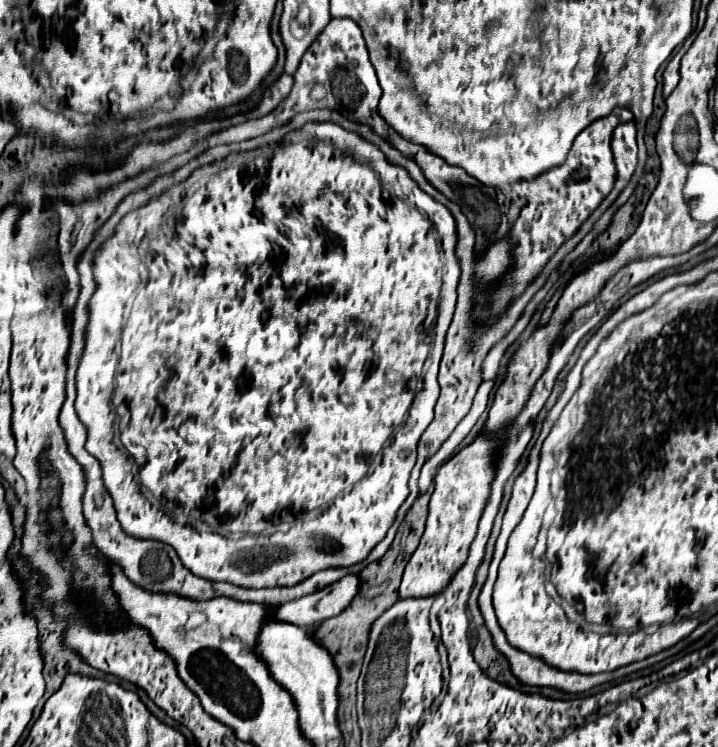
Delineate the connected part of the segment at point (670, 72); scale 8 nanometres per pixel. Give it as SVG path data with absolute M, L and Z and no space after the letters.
M679 51L679 53L669 61L669 65L667 65L665 73L663 73L663 95L665 95L665 97L669 97L671 91L673 91L673 89L677 87L677 83L679 83L679 61L681 61L681 55L683 55L683 51Z

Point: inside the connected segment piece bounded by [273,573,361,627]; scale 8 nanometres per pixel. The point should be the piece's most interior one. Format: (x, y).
(329, 602)

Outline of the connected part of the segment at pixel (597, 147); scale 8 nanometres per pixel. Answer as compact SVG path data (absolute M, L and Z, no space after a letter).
M613 113L593 121L575 139L575 143L567 155L567 163L563 167L551 169L549 173L545 173L543 177L539 177L535 181L521 183L521 193L517 197L607 197L617 181L617 167L615 167L615 159L613 159L613 151L611 151L611 137L613 137L613 131L617 125L619 125L619 119L613 119Z

